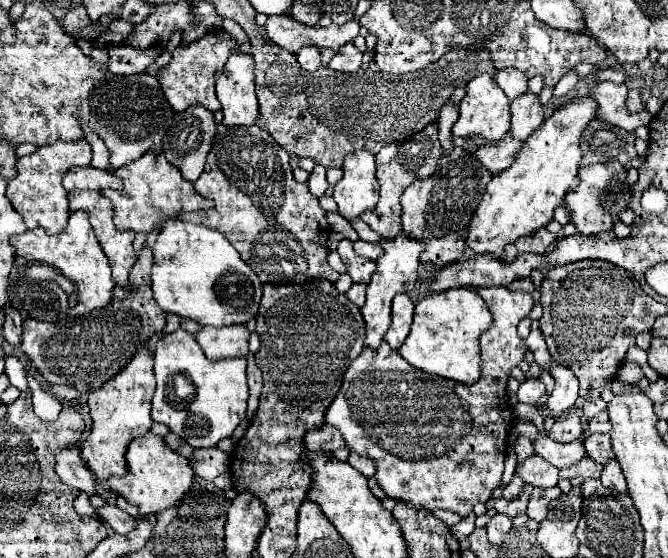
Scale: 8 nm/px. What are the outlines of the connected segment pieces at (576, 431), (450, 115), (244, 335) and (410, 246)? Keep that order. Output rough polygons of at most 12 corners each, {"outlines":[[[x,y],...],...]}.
{"outlines":[[[576,409],[558,417],[548,437],[570,443],[582,433]],[[448,99],[436,117],[444,155],[452,153],[450,129],[458,119],[458,103]],[[246,325],[202,327],[198,345],[210,361],[248,355]],[[400,231],[382,243],[360,309],[364,347],[376,351],[390,327],[394,295],[418,279],[420,241]]]}

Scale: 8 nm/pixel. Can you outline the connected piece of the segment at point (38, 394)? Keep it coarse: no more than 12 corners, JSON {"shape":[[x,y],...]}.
{"shape":[[28,375],[34,413],[56,419],[62,403],[34,375]]}

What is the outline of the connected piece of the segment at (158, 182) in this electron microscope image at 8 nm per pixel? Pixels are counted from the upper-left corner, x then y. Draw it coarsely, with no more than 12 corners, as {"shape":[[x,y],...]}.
{"shape":[[146,153],[104,193],[118,231],[150,233],[182,211],[212,209],[192,183]]}

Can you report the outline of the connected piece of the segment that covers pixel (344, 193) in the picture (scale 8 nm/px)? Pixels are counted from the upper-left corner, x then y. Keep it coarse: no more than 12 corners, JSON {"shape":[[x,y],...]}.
{"shape":[[376,155],[344,157],[334,187],[338,213],[360,217],[378,201]]}

